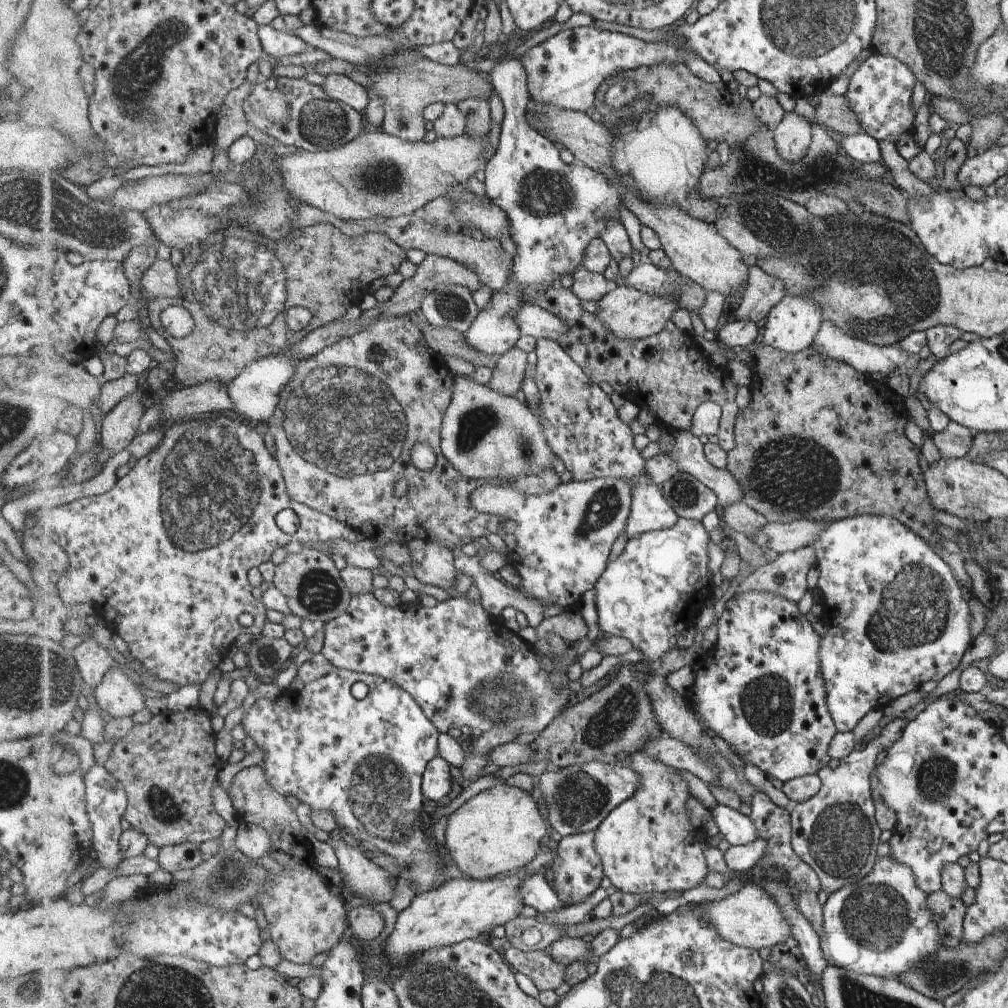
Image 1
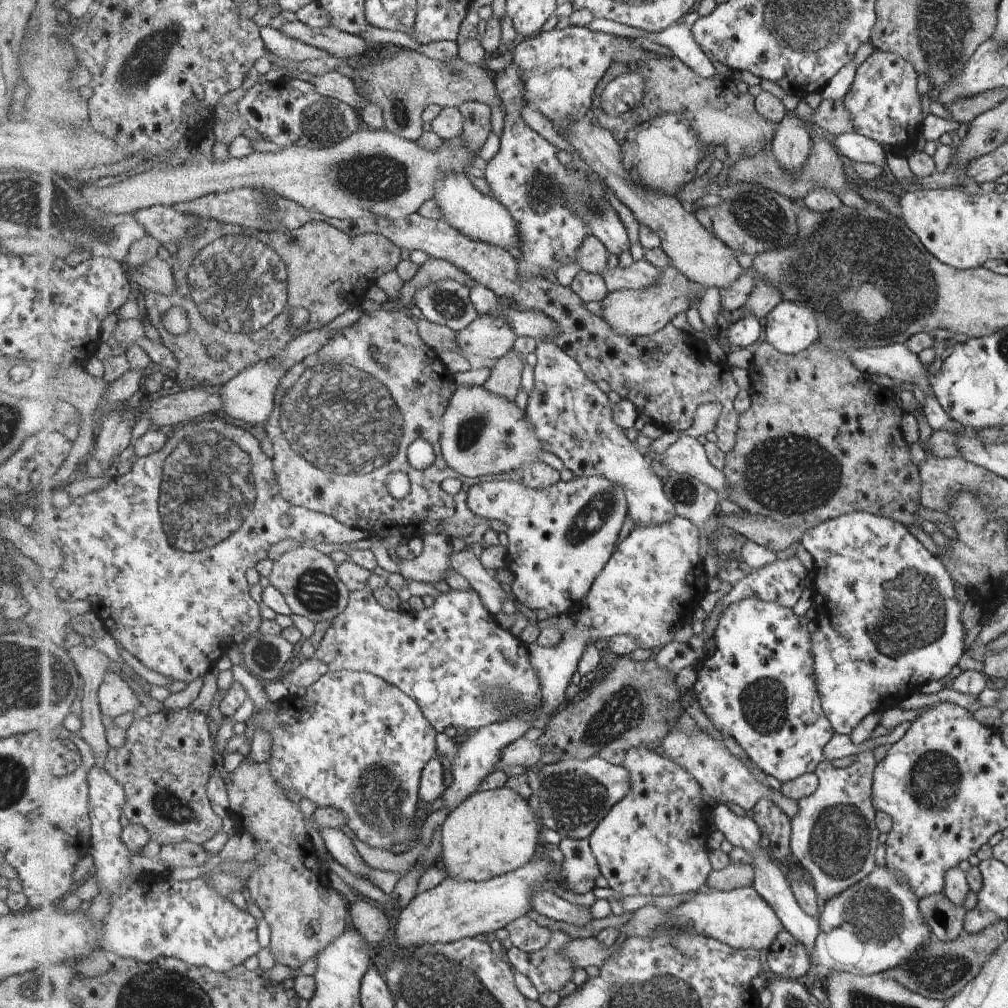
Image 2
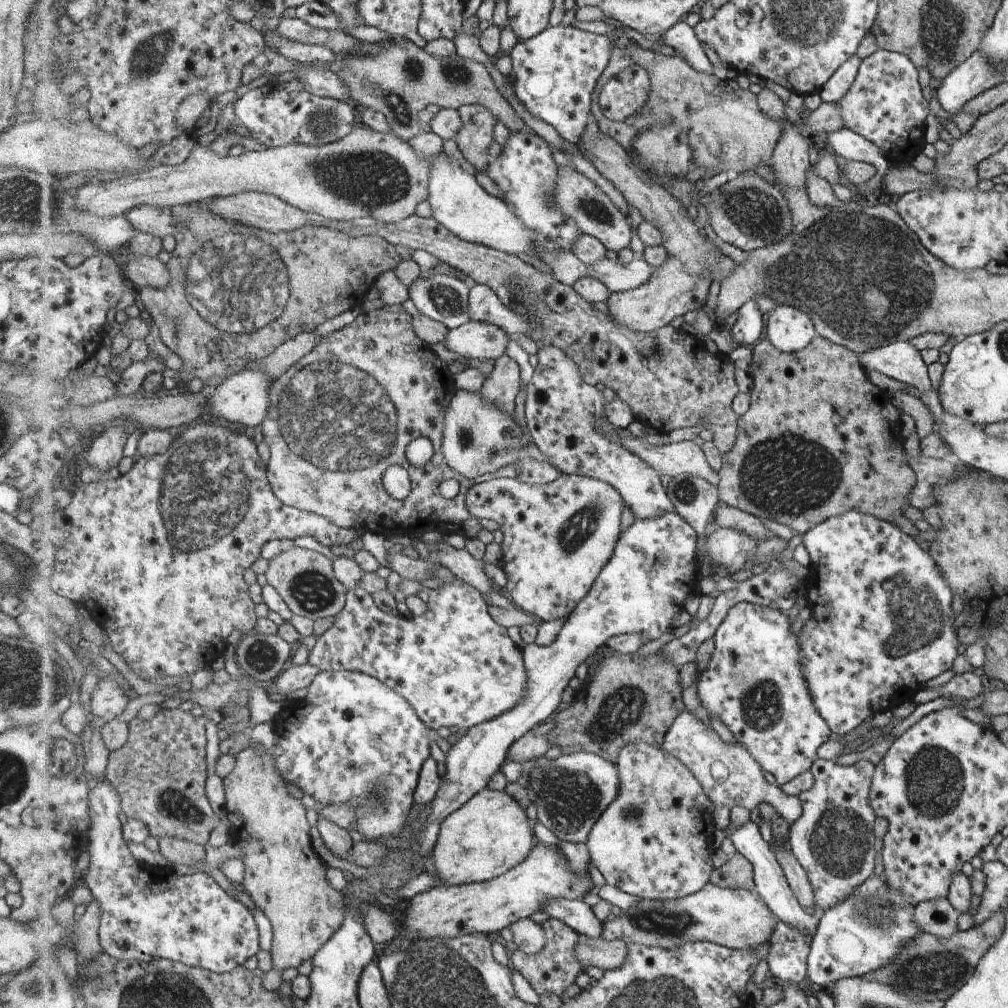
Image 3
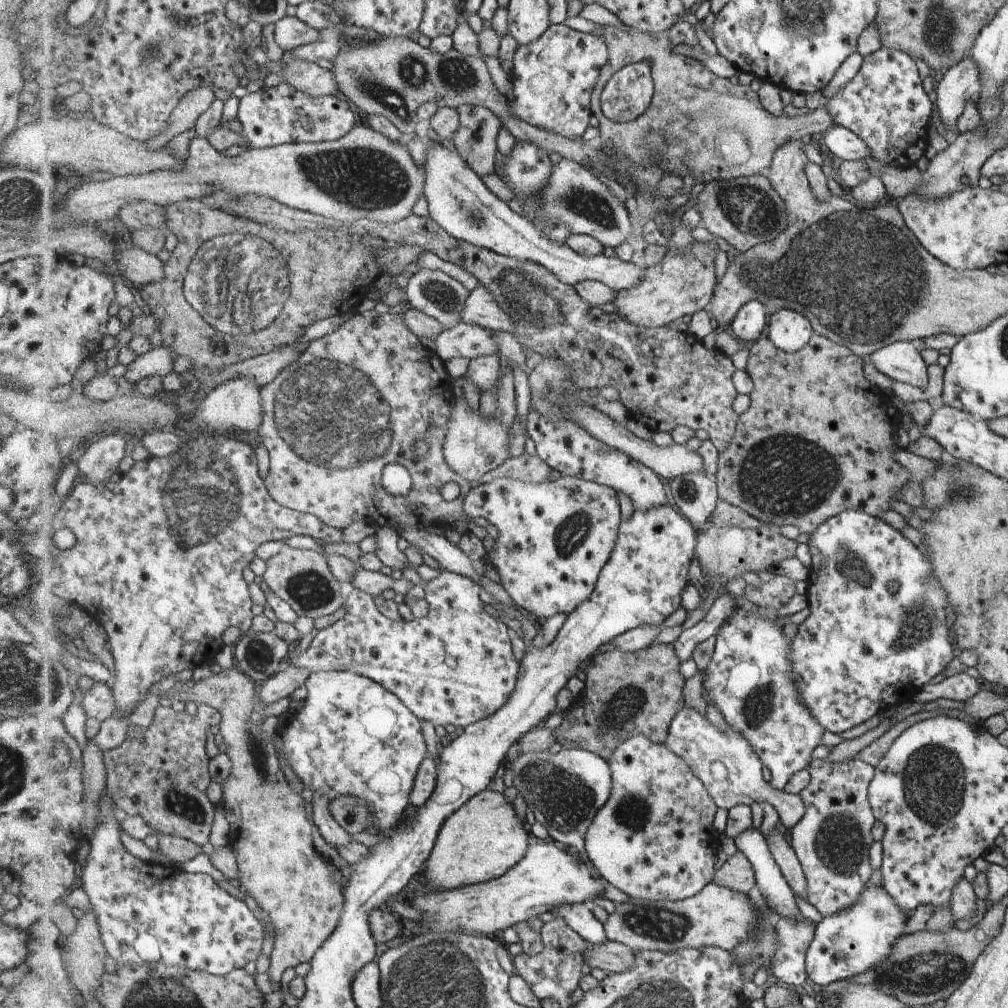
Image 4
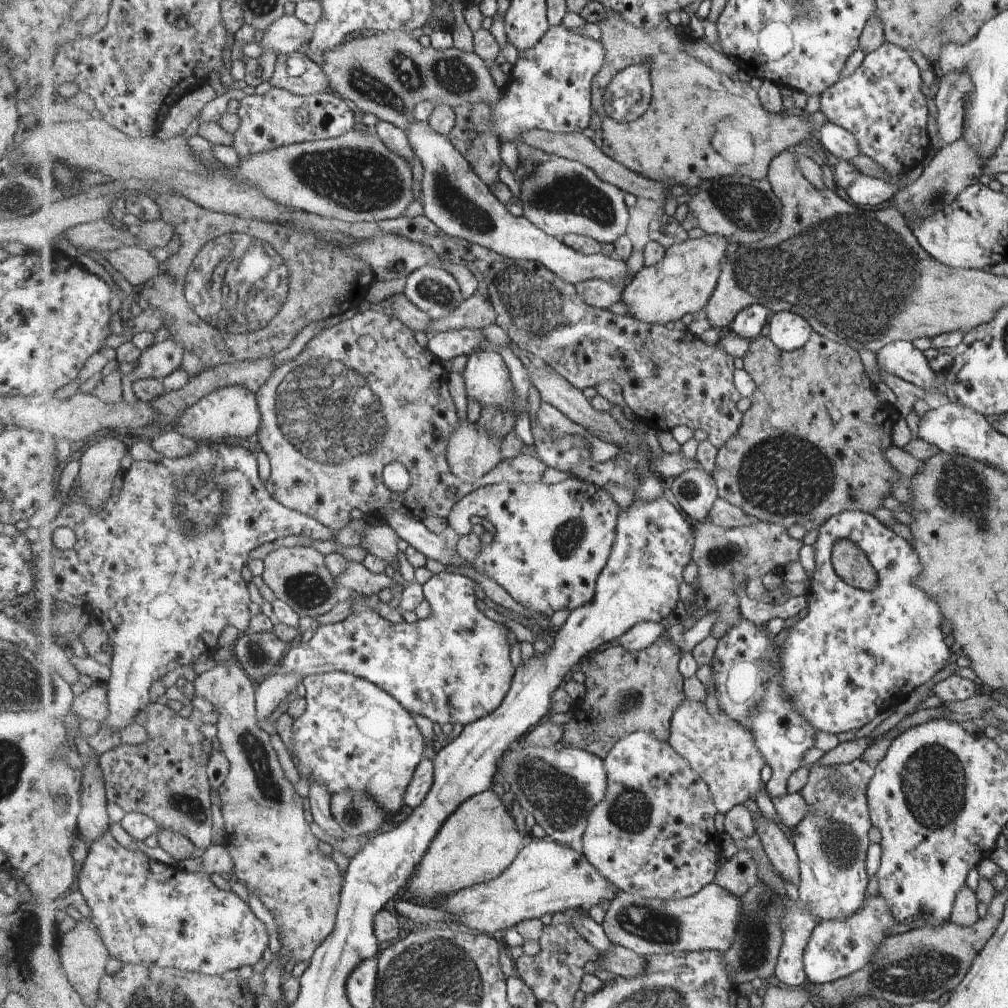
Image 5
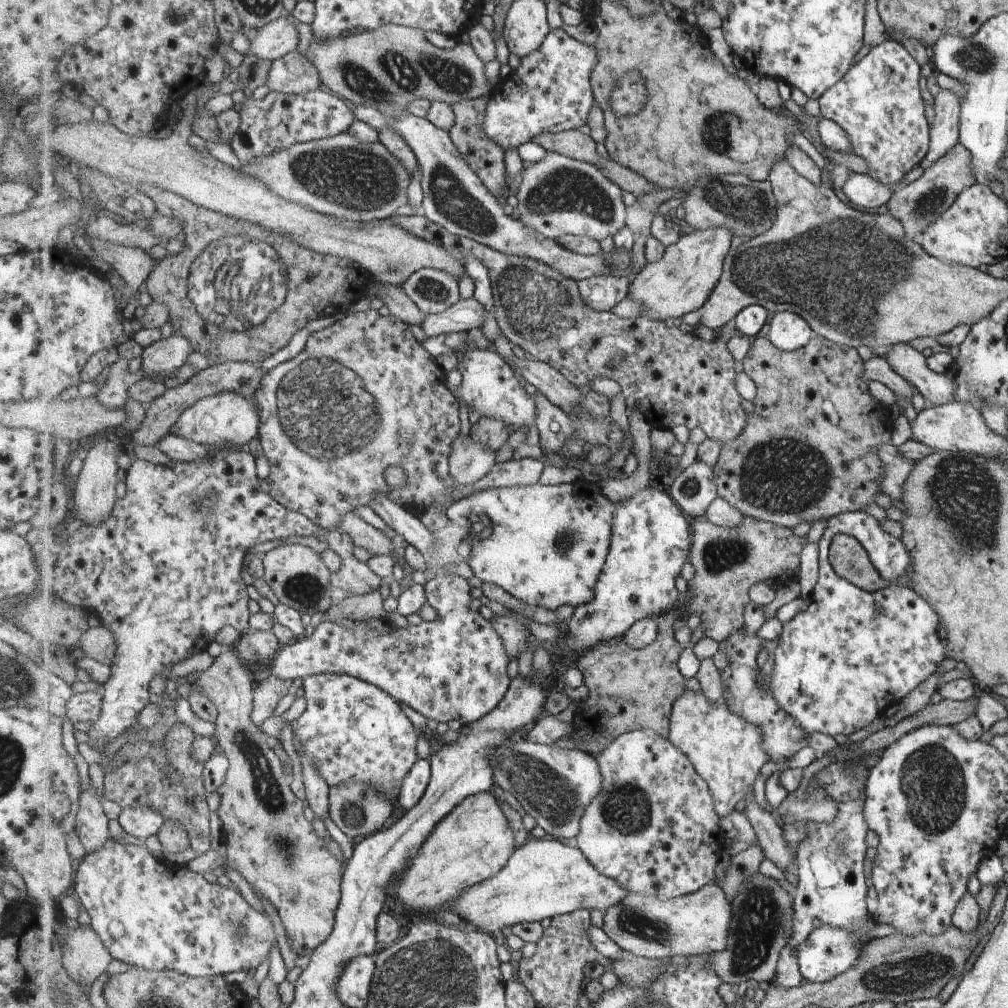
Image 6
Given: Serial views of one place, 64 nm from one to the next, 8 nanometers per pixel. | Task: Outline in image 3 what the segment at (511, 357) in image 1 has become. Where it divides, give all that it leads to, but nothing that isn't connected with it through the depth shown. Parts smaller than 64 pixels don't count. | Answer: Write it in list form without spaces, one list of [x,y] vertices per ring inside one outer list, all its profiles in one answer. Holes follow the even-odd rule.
[[[504,355],[496,360],[496,371],[483,385],[481,394],[487,402],[497,404],[509,416],[515,414],[515,398],[523,386],[519,383],[520,366],[511,357]]]

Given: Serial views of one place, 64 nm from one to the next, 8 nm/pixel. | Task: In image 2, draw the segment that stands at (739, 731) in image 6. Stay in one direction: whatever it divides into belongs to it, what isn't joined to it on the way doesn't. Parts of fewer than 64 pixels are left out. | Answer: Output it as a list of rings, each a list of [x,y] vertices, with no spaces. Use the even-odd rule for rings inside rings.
[[[688,713],[681,716],[679,724],[665,737],[659,751],[663,756],[679,763],[685,770],[688,770],[707,794],[718,803],[718,806],[733,802],[745,810],[753,810],[761,799],[768,798],[773,799],[791,819],[798,813],[798,801],[791,800],[781,790],[776,792],[771,787],[761,784],[751,772],[751,767],[755,765],[751,759],[742,761],[737,758],[725,744],[724,746],[719,744],[707,732],[700,730]]]

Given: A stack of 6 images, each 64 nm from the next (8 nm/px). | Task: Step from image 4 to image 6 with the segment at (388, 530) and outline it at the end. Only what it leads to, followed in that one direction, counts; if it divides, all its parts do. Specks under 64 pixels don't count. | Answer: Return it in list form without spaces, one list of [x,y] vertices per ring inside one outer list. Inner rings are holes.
[[[355,512],[344,516],[342,530],[352,536],[356,546],[363,547],[372,555],[381,557],[395,554],[393,550],[397,546],[398,538],[389,538],[383,530],[368,524]]]

